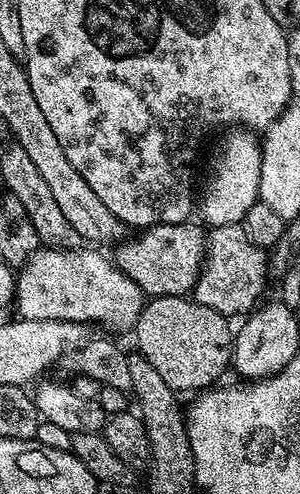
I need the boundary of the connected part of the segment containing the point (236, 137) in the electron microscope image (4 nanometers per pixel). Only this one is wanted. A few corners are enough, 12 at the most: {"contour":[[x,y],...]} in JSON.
{"contour":[[225,131],[200,194],[207,227],[259,201],[261,141]]}

